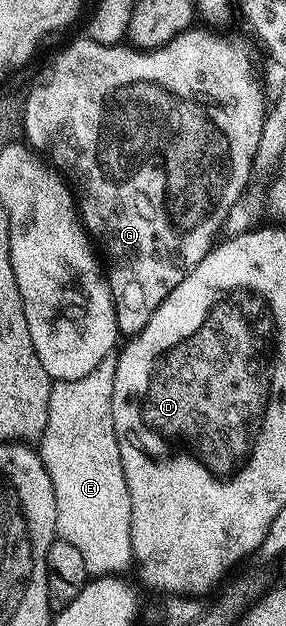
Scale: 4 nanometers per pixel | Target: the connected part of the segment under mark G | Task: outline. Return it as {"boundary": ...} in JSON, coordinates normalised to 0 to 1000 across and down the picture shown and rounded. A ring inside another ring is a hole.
{"boundary":[[[713,40],[675,42],[608,59],[608,65],[531,81],[493,81],[458,72],[357,72],[325,62],[283,59],[259,64],[227,81],[199,85],[196,96],[143,117],[140,128],[80,153],[80,220],[94,233],[150,249],[245,294],[266,315],[280,350],[371,415],[378,454],[392,463],[392,479],[406,484],[406,527],[434,538],[469,537],[510,526],[510,513],[538,506],[538,494],[566,487],[577,474],[741,399],[762,382],[755,374],[773,374],[790,353],[790,340],[804,340],[804,327],[832,321],[867,292],[888,244],[902,244],[902,224],[916,220],[923,188],[937,184],[944,165],[941,160],[923,160],[923,139],[909,134],[909,120],[881,96],[878,72],[839,56],[780,56],[769,51],[780,48],[699,42]]]}

